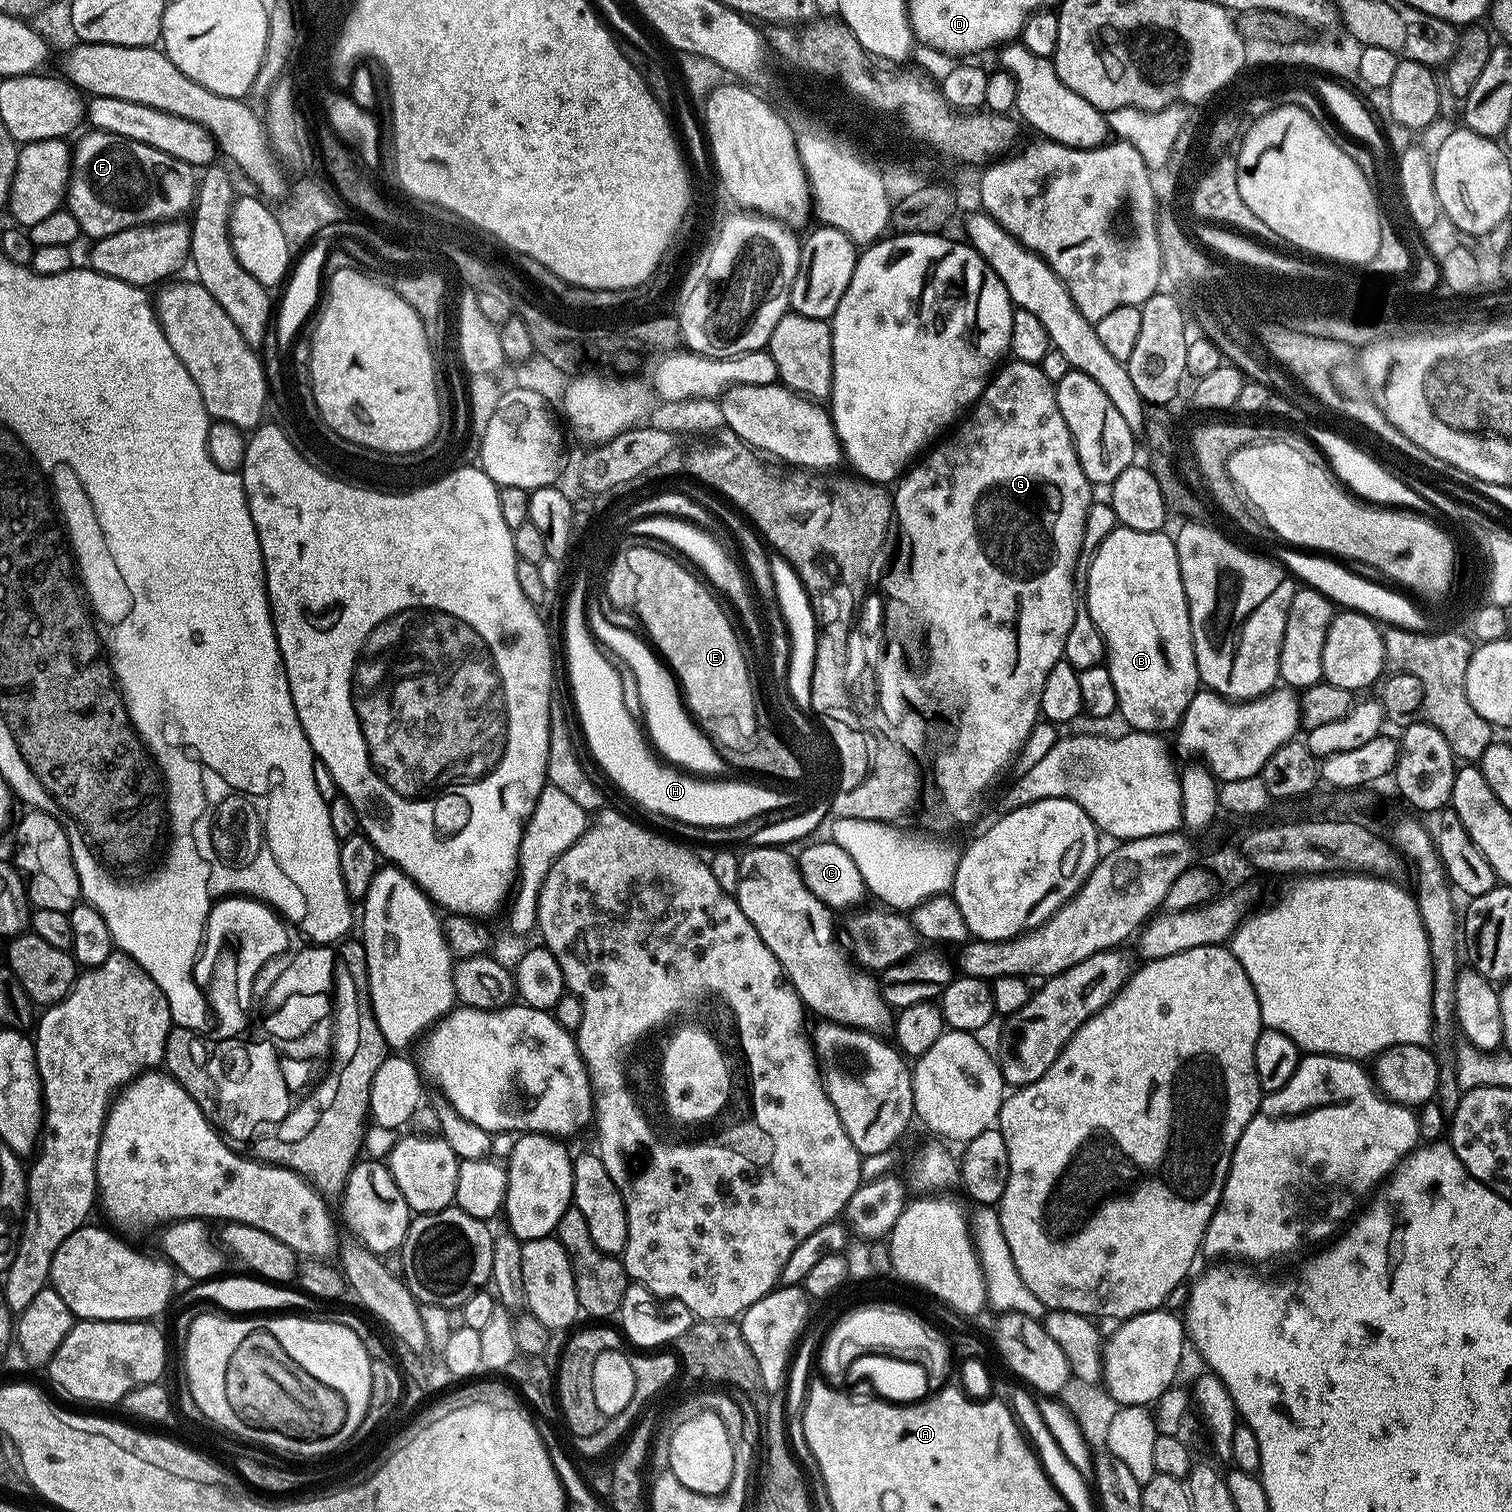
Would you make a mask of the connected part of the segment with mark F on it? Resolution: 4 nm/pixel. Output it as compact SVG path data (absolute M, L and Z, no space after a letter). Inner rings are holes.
M88 130L74 144L66 207L78 218L81 233L97 241L103 236L118 234L124 228L172 222L168 220L193 207L197 185L198 176L192 165L170 158L170 154L162 154L162 150L154 150L142 142Z

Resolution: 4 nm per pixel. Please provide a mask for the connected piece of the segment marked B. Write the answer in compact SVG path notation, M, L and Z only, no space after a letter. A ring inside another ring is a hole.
M1123 526L1113 528L1112 533L1106 537L1095 552L1091 553L1088 564L1088 605L1086 611L1088 616L1096 624L1096 629L1102 634L1104 639L1104 651L1106 653L1106 667L1110 678L1114 682L1116 691L1116 706L1119 715L1124 715L1124 720L1128 723L1129 729L1137 732L1149 732L1163 734L1162 732L1175 729L1180 723L1180 719L1186 714L1190 702L1194 699L1198 689L1201 687L1198 666L1194 658L1194 642L1192 641L1192 627L1190 626L1190 614L1188 613L1188 603L1186 594L1182 586L1180 577L1180 567L1178 566L1178 554L1176 553L1176 541L1171 535L1167 536L1167 531L1143 532L1142 530L1130 530Z

